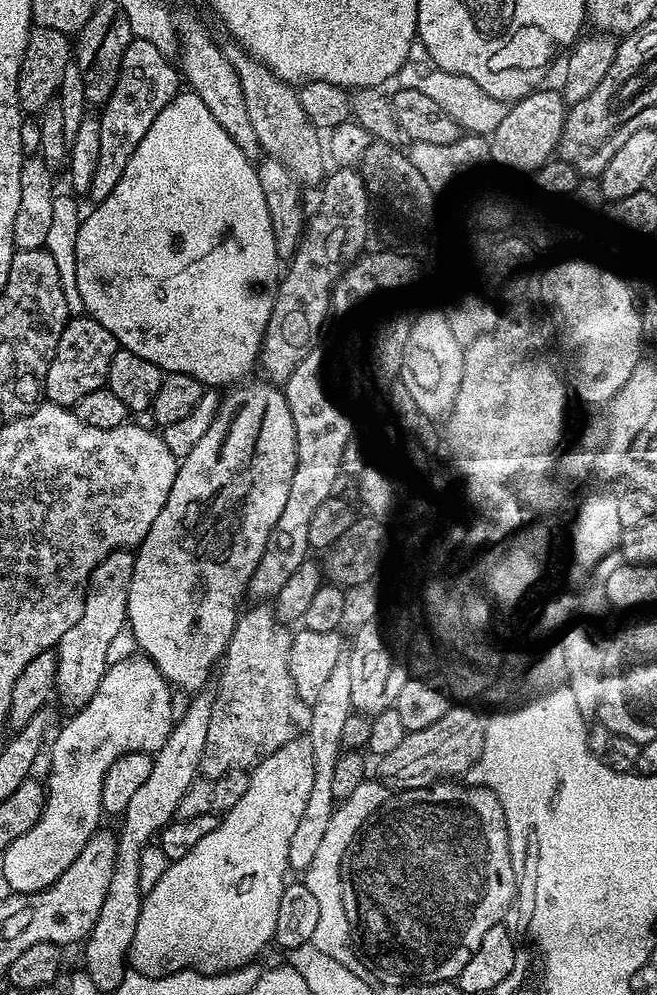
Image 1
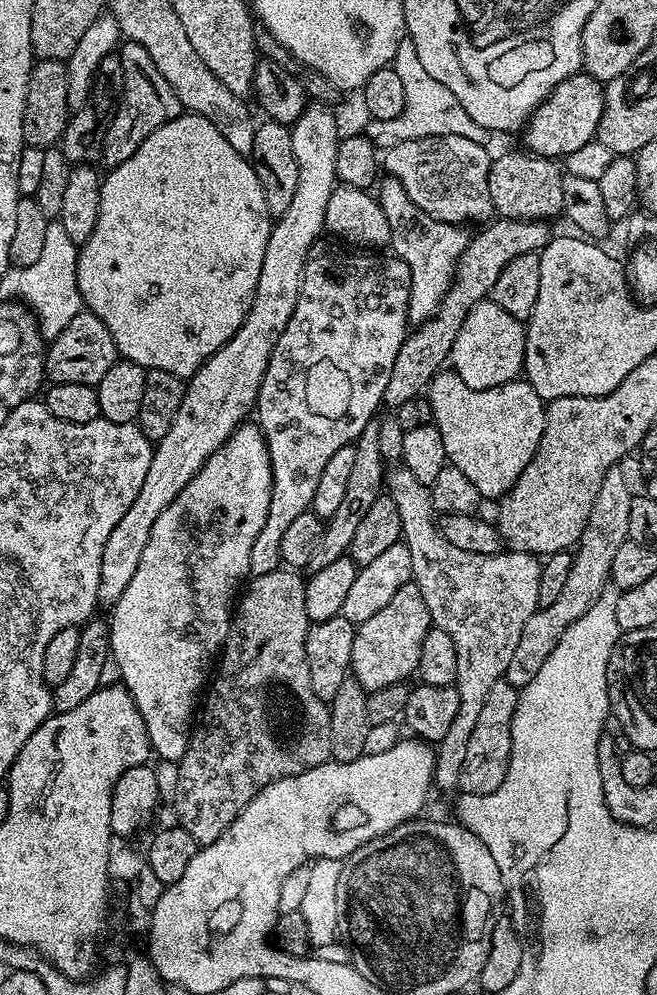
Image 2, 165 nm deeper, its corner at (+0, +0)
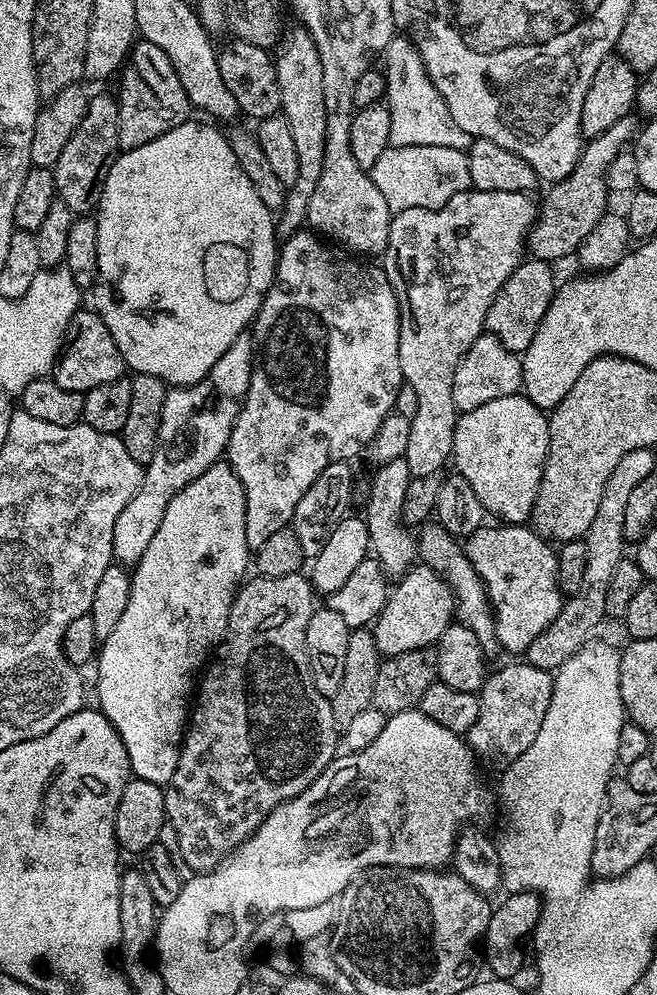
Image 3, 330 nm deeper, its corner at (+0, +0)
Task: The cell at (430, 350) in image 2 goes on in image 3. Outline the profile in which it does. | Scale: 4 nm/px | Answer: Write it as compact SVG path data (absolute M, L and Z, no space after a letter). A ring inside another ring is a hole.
M629 114L618 118L610 130L591 137L581 147L580 157L576 163L576 169L566 178L555 181L552 188L541 199L538 204L536 220L528 232L526 248L535 259L557 262L564 260L567 256L575 257L580 250L580 244L598 226L598 222L609 211L608 183L606 173L610 170L610 162L618 153L625 151L626 146L633 143L638 131L635 115Z

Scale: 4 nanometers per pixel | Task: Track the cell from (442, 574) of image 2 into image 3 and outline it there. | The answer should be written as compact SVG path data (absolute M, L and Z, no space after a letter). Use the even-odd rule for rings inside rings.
M432 522L425 525L417 535L417 553L419 559L428 567L434 569L440 577L450 586L456 602L455 617L461 624L469 626L478 637L478 642L486 654L497 651L499 644L496 640L495 615L491 610L484 582L474 571L472 563L465 555L459 541L449 534L439 523Z

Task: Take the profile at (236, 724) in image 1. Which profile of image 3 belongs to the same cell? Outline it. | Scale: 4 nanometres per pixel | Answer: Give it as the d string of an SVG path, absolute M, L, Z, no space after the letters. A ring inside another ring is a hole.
M300 572L286 574L286 578L266 578L257 575L255 579L241 583L240 591L232 600L228 628L224 632L224 639L215 649L214 659L207 665L199 681L198 691L194 696L194 707L191 709L190 719L180 745L178 766L164 788L166 824L170 832L172 828L173 834L176 835L177 849L175 848L175 851L178 856L178 851L180 851L179 859L182 864L182 859L184 859L185 864L183 867L185 869L188 867L189 873L192 874L214 871L224 859L231 856L239 844L245 844L256 833L258 826L277 806L302 794L302 790L310 787L320 777L322 770L326 770L326 766L332 763L338 755L338 725L332 713L332 701L329 697L318 694L318 686L314 686L314 678L310 674L310 658L306 650L306 622L310 622L314 611L314 603L312 604L314 589L311 579Z

